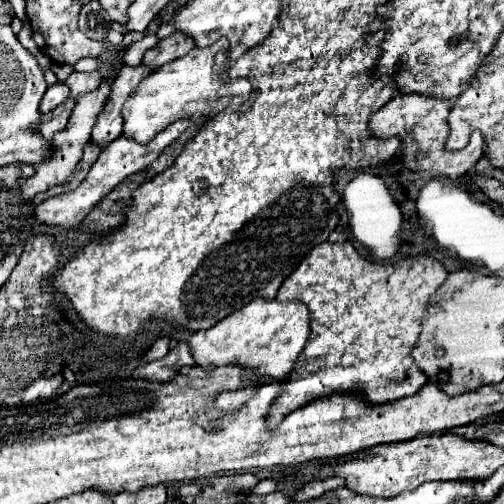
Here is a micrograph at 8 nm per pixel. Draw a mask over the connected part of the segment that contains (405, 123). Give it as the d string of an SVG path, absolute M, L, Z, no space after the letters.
M399 94L391 98L379 112L375 112L369 120L369 132L375 138L387 140L387 138L399 138L401 148L399 156L403 158L403 164L411 172L425 172L437 178L459 178L469 168L473 168L479 158L483 156L483 136L481 132L475 132L471 136L471 142L463 150L449 152L445 150L447 140L447 116L449 116L449 102L447 100L429 100L429 96L405 96Z

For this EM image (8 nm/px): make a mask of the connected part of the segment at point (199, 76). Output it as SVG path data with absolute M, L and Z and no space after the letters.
M219 40L209 50L193 48L187 56L177 58L165 68L151 72L135 90L133 96L125 102L121 112L123 116L123 136L131 138L139 144L149 144L155 134L165 130L169 124L177 120L197 120L197 118L211 118L225 108L235 108L251 94L251 84L247 80L231 80L223 82L223 74L213 72L213 56L217 50L227 48L227 40Z

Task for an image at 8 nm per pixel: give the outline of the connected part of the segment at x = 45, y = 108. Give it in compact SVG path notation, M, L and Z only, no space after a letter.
M57 82L55 86L47 88L47 92L45 92L45 96L43 96L41 104L39 104L39 112L41 112L41 114L51 112L51 110L55 110L59 104L63 104L67 98L69 98L69 88L67 88L65 84Z

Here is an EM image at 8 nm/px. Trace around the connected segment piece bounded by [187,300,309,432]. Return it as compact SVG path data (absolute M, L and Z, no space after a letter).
M253 300L245 308L229 314L225 320L217 322L209 330L201 330L191 334L189 348L193 360L203 370L213 370L219 366L239 366L249 370L247 380L241 382L237 390L221 390L215 396L215 406L205 408L197 414L197 426L207 432L215 432L215 420L225 416L227 412L241 410L253 396L253 390L263 386L265 380L285 380L293 370L293 362L301 354L309 338L309 312L303 304L289 302L279 304L277 300Z

